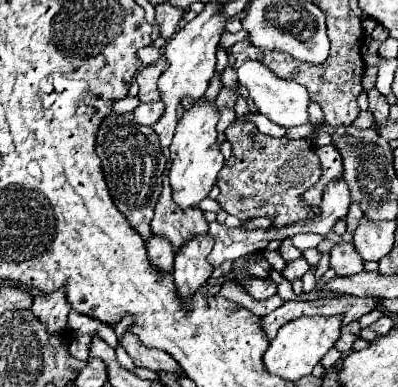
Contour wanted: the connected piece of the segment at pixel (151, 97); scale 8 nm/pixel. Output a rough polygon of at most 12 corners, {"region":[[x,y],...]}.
{"region":[[167,60],[155,64],[137,74],[139,100],[159,100],[157,78],[167,68]]}

